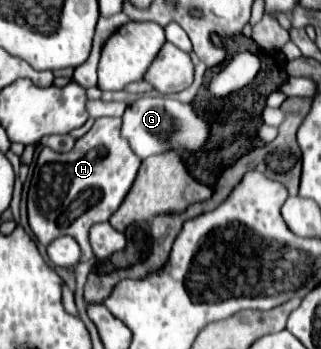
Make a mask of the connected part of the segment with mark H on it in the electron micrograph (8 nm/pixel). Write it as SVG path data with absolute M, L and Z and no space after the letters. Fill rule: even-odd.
M100 117L70 151L58 153L50 147L40 151L28 191L28 221L34 237L42 245L48 245L62 235L70 235L78 241L84 261L94 257L88 243L88 231L94 223L108 221L118 209L130 191L140 165L140 159L120 135L120 123L118 117Z

